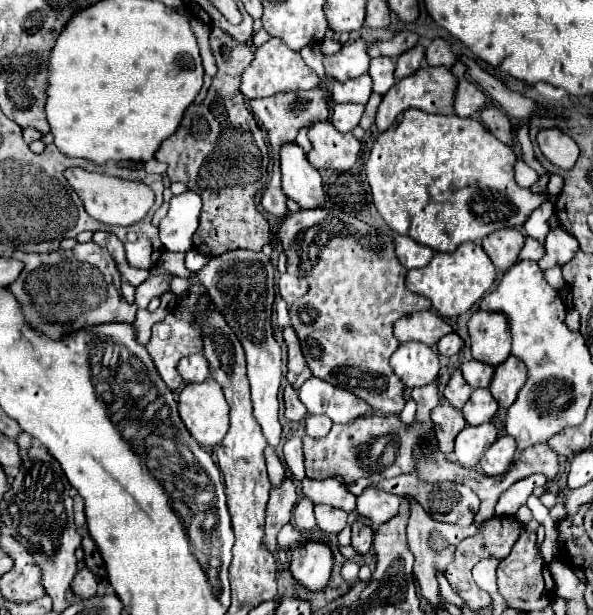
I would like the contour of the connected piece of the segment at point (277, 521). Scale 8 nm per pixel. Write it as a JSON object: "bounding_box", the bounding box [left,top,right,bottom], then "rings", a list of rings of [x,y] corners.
{"bounding_box":[264,478,298,552],"rings":[[[286,478],[280,488],[270,490],[270,500],[266,508],[266,526],[264,526],[264,546],[270,552],[276,552],[276,536],[280,528],[286,522],[290,522],[296,500],[298,500],[296,488],[290,478]]]}

